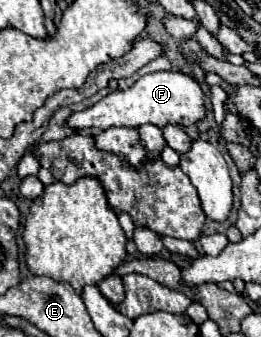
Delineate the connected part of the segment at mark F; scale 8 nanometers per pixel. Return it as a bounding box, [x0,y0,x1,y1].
[66,72,204,130]

